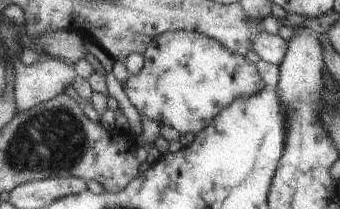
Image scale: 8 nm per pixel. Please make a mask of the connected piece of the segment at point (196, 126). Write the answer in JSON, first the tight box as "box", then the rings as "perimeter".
{"box":[122,30,266,135],"perimeter":[[[174,30],[160,34],[146,46],[142,57],[144,60],[142,68],[137,74],[128,73],[126,81],[122,83],[122,90],[140,115],[157,122],[158,125],[170,126],[180,135],[186,132],[196,135],[209,126],[213,119],[237,98],[258,94],[260,90],[266,88],[254,64],[246,62],[244,57],[238,54],[230,54],[216,40],[196,32]]]}

